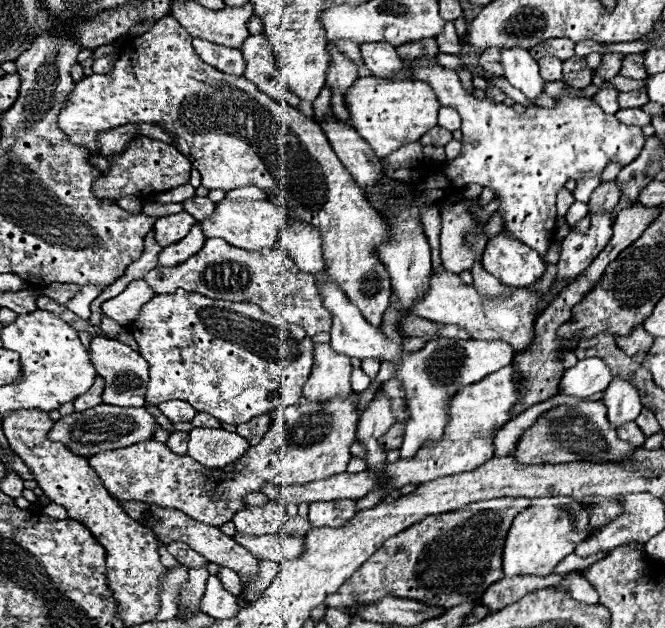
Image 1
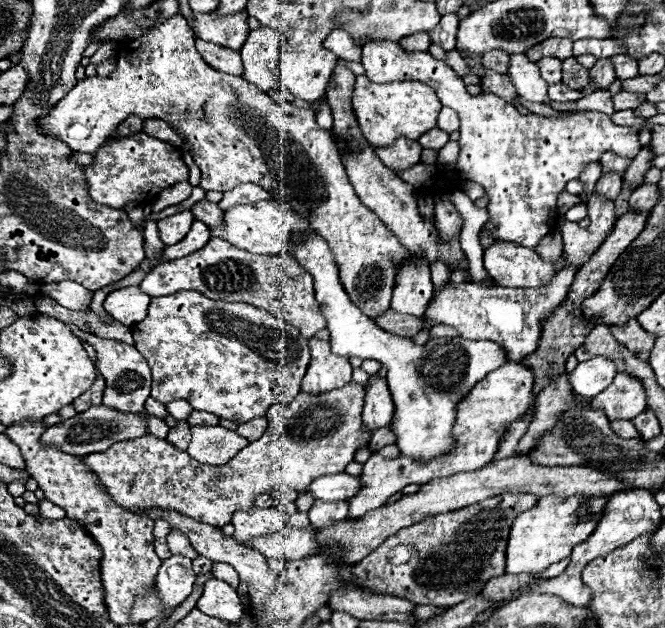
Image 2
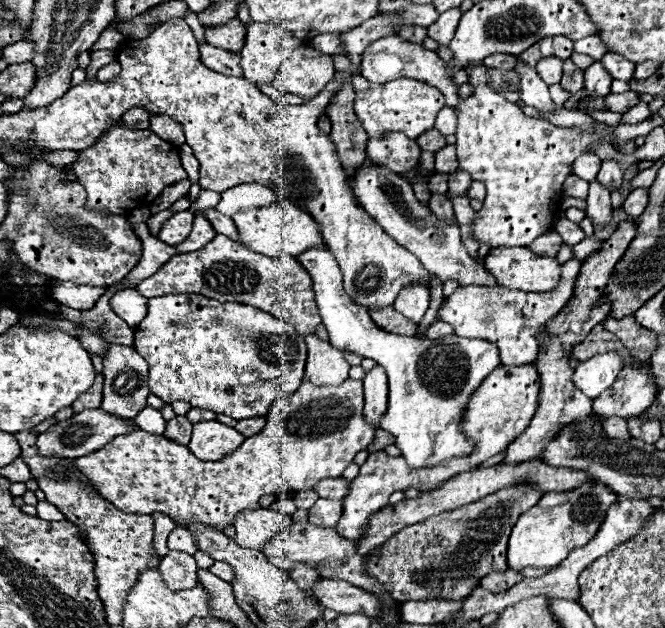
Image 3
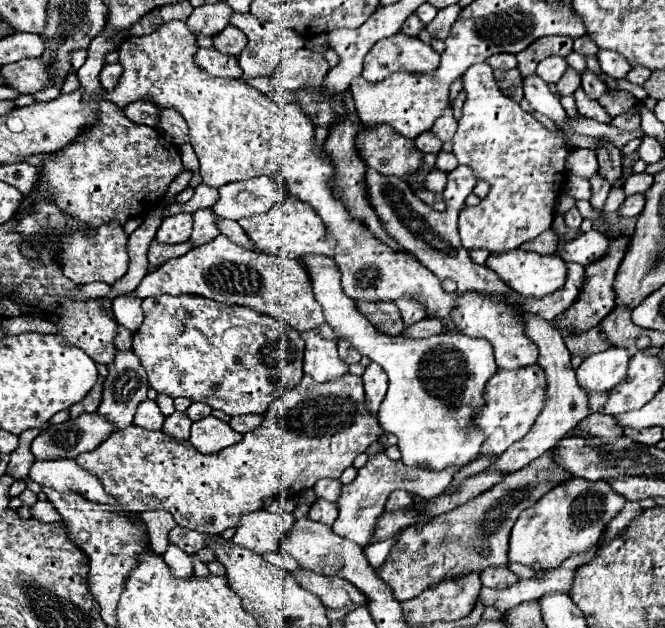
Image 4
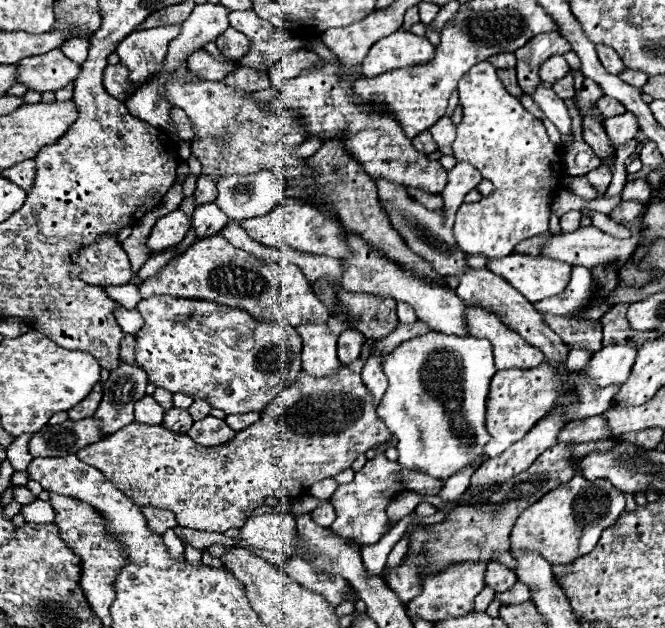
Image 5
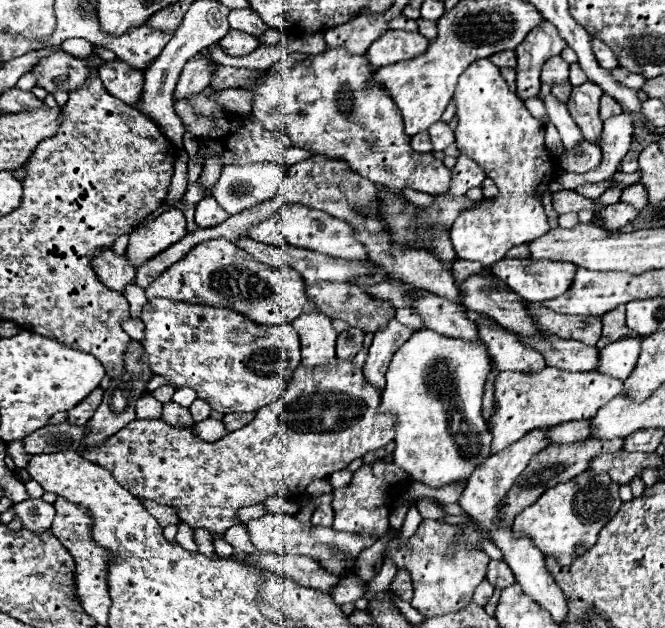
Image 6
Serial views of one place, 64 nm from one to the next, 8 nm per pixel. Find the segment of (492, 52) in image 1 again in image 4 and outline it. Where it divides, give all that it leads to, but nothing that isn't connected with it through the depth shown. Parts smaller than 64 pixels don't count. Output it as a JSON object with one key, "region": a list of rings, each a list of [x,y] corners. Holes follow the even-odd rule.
{"region":[[[494,54],[486,60],[492,68],[500,68],[500,70],[510,70],[516,68],[516,56],[514,54]]]}

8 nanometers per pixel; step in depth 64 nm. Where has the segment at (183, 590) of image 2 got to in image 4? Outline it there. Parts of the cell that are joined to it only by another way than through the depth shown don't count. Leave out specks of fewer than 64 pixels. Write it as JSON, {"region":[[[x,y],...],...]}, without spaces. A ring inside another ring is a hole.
{"region":[[[176,546],[168,548],[168,552],[164,554],[164,562],[176,574],[176,578],[192,578],[194,576],[192,558]]]}

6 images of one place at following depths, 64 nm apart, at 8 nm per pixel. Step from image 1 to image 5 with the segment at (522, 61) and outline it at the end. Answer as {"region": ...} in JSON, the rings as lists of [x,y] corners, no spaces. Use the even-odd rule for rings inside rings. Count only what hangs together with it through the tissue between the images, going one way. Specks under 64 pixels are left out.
{"region":[[[540,82],[540,86],[536,86],[536,90],[534,90],[530,96],[532,96],[532,100],[538,104],[538,108],[544,112],[544,116],[550,118],[550,120],[556,124],[556,128],[562,132],[562,136],[572,134],[568,108],[566,108],[564,102],[554,94],[552,88],[546,88],[546,86]]]}

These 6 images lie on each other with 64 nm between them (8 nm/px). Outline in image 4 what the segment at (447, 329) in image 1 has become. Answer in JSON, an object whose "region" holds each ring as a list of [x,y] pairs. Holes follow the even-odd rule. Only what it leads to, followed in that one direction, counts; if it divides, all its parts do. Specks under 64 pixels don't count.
{"region":[[[420,320],[416,322],[416,326],[410,326],[406,334],[408,338],[428,338],[428,336],[436,336],[436,334],[446,334],[448,330],[444,330],[444,322],[436,322],[436,320]]]}

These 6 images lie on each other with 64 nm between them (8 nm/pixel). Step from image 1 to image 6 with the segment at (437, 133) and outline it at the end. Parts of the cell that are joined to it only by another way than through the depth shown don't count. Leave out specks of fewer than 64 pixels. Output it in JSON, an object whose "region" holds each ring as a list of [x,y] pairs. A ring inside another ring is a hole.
{"region":[[[428,132],[412,136],[412,148],[414,148],[416,152],[432,152],[432,142],[430,142],[430,138],[428,138]]]}

